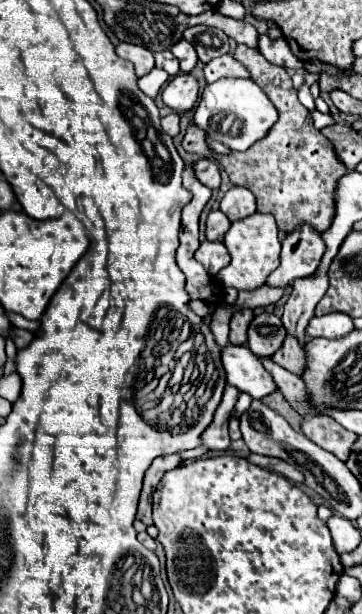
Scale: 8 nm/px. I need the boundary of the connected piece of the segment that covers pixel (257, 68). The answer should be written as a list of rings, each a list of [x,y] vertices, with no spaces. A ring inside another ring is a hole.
[[[246,45],[236,47],[234,59],[250,71],[250,79],[256,81],[258,87],[268,95],[278,111],[278,121],[272,125],[264,139],[256,141],[248,151],[242,153],[216,153],[208,147],[206,133],[192,121],[182,141],[184,151],[196,153],[200,157],[212,157],[228,173],[232,185],[248,187],[254,193],[258,211],[272,213],[276,217],[278,229],[285,234],[296,231],[304,223],[324,233],[330,227],[334,215],[332,189],[338,175],[346,173],[346,167],[336,159],[332,143],[314,127],[310,111],[298,101],[296,89],[292,87],[292,79],[286,69],[268,63],[260,51]]]

